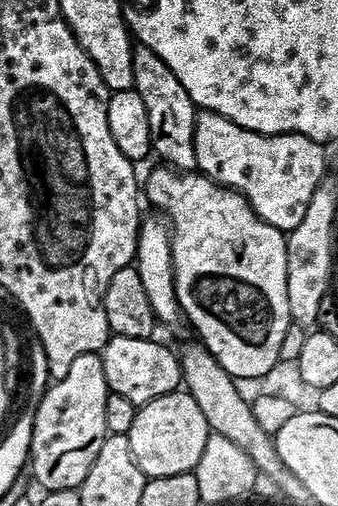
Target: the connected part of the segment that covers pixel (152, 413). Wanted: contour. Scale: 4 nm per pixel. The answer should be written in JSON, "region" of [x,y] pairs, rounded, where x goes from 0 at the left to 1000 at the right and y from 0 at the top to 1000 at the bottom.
{"region":[[[524,773],[467,781],[467,789],[411,802],[376,860],[408,923],[441,945],[571,933],[586,907],[598,907],[598,891],[609,891],[618,854],[609,820],[598,820],[586,796],[550,773]]]}

